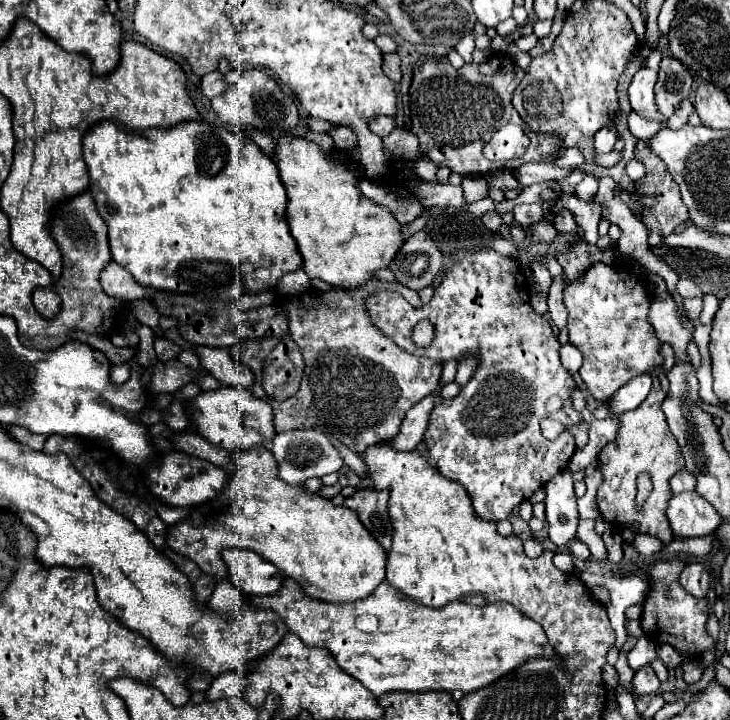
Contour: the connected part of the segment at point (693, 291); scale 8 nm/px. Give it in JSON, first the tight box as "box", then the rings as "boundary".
{"box":[677,277,705,298],"boundary":[[[680,277],[679,283],[677,283],[677,291],[681,293],[682,298],[703,297],[705,293],[701,291],[696,283],[693,283],[693,279],[689,277]]]}

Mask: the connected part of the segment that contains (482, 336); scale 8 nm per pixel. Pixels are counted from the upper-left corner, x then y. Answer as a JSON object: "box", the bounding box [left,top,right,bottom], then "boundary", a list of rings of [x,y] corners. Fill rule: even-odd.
{"box":[367,249,581,521],"boundary":[[[481,249],[479,253],[473,253],[461,263],[453,265],[451,271],[443,277],[441,285],[435,289],[433,299],[421,309],[411,307],[407,301],[403,301],[403,297],[397,297],[397,293],[391,291],[371,295],[367,299],[367,309],[371,311],[373,323],[409,353],[411,327],[415,327],[423,319],[429,319],[435,327],[435,337],[429,347],[415,351],[419,357],[431,357],[441,363],[449,359],[459,361],[467,353],[475,353],[479,357],[479,369],[475,371],[471,381],[463,385],[459,395],[433,407],[429,415],[429,427],[423,435],[427,451],[435,461],[439,473],[465,487],[479,517],[487,521],[507,519],[519,503],[527,501],[537,489],[541,489],[549,479],[553,479],[559,471],[567,467],[571,455],[575,453],[575,439],[569,431],[563,431],[557,439],[549,441],[541,435],[539,421],[543,417],[555,417],[563,419],[567,427],[581,421],[581,413],[573,409],[569,397],[575,381],[573,375],[567,373],[559,361],[561,343],[553,335],[549,321],[537,315],[529,305],[527,279],[515,259],[499,255],[493,249]]]}

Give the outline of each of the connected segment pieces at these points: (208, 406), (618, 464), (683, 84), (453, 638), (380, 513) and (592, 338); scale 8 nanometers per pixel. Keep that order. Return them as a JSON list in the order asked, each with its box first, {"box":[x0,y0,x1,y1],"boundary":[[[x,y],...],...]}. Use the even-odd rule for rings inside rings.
[{"box":[189,385,275,451],"boundary":[[[223,385],[213,391],[201,391],[193,401],[189,401],[189,413],[203,439],[229,451],[247,451],[275,437],[271,407],[241,387]]]},{"box":[597,378,683,543],"boundary":[[[653,378],[653,384],[647,399],[643,405],[639,405],[635,411],[627,411],[619,417],[619,431],[613,441],[609,441],[599,457],[599,469],[603,473],[603,483],[597,489],[597,505],[601,515],[615,525],[639,525],[639,533],[649,533],[659,537],[665,543],[673,541],[673,533],[669,527],[669,521],[665,517],[667,503],[671,499],[671,489],[669,489],[669,479],[681,471],[683,459],[681,459],[681,449],[677,447],[677,439],[673,439],[673,433],[669,431],[665,423],[665,415],[661,410],[661,403],[665,399],[665,391],[661,388],[658,378]],[[649,471],[653,479],[653,491],[649,499],[643,503],[643,509],[637,507],[635,495],[637,495],[637,477],[639,473]]]},{"box":[655,57,691,117],"boundary":[[[663,57],[659,63],[659,77],[655,83],[655,101],[665,117],[671,117],[677,105],[689,97],[691,73],[673,57]]]},{"box":[251,579,553,695],"boundary":[[[285,579],[281,589],[273,595],[261,595],[251,599],[255,609],[273,609],[307,647],[325,647],[333,653],[339,667],[361,681],[373,695],[383,695],[391,691],[463,691],[471,693],[487,683],[493,683],[501,675],[519,667],[531,657],[551,657],[553,647],[545,639],[541,625],[521,615],[511,603],[493,605],[467,605],[463,601],[453,601],[443,609],[423,607],[421,603],[395,591],[387,581],[383,581],[369,597],[355,603],[325,603],[311,599],[297,587],[293,579]]]},{"box":[345,489,391,551],"boundary":[[[359,489],[351,497],[345,499],[345,507],[359,513],[361,523],[369,529],[369,533],[381,543],[385,551],[391,547],[391,519],[387,513],[387,501],[389,501],[389,489],[377,491],[377,489]]]},{"box":[563,263,663,401],"boundary":[[[593,263],[579,279],[563,289],[563,303],[569,311],[569,343],[583,355],[579,375],[597,401],[607,401],[629,379],[663,363],[659,355],[661,341],[647,321],[651,299],[641,275],[625,263]]]}]

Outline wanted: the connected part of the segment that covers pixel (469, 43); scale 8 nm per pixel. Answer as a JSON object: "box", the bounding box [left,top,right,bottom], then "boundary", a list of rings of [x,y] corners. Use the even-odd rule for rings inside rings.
{"box":[455,35,475,63],"boundary":[[[467,35],[467,37],[461,37],[461,41],[457,41],[457,45],[455,45],[457,53],[459,53],[467,63],[473,61],[473,59],[471,59],[471,53],[473,53],[473,49],[475,49],[473,39],[475,39],[473,35]]]}

